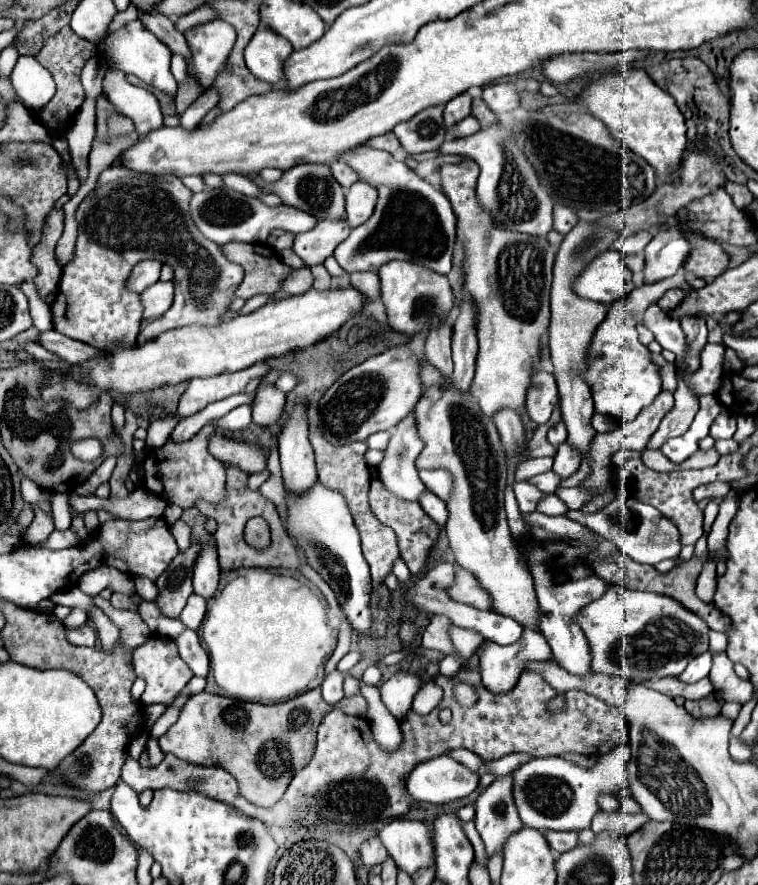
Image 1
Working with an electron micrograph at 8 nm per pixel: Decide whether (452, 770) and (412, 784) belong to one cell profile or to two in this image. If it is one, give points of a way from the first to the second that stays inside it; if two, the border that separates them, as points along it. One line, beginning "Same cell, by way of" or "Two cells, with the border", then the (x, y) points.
Same cell, by way of (422, 774)

